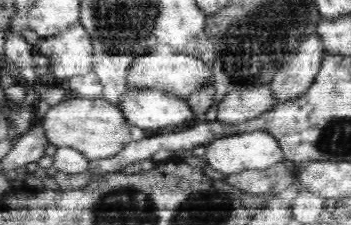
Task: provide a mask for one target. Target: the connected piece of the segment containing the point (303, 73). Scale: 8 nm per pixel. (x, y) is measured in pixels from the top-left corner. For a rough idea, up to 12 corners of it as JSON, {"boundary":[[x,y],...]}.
{"boundary":[[310,34],[270,83],[277,104],[311,87],[325,55]]}

